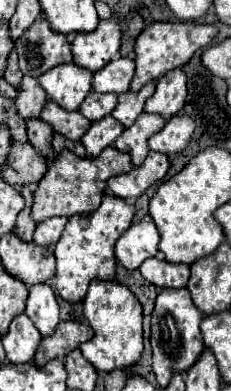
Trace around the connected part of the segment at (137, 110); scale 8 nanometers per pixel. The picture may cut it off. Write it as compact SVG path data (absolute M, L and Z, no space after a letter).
M150 81L148 85L144 85L144 89L140 89L140 93L126 91L124 95L118 95L118 105L112 111L112 117L118 119L124 127L130 127L136 121L136 117L142 113L144 101L152 93L154 93L154 81Z

